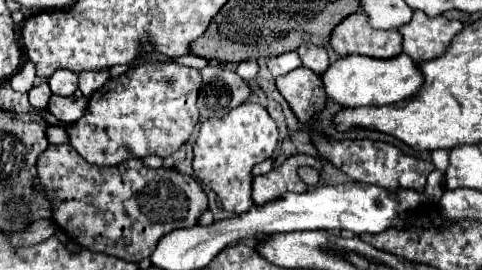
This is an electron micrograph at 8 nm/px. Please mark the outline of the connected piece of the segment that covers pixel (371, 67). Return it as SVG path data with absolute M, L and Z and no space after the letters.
M352 54L330 64L326 74L322 74L322 84L324 84L326 96L344 108L384 106L384 104L394 104L404 98L410 98L414 92L418 92L418 88L424 82L422 74L418 72L420 70L412 62L412 58L406 54L398 54L396 58L390 58L390 60L376 60L370 56Z

